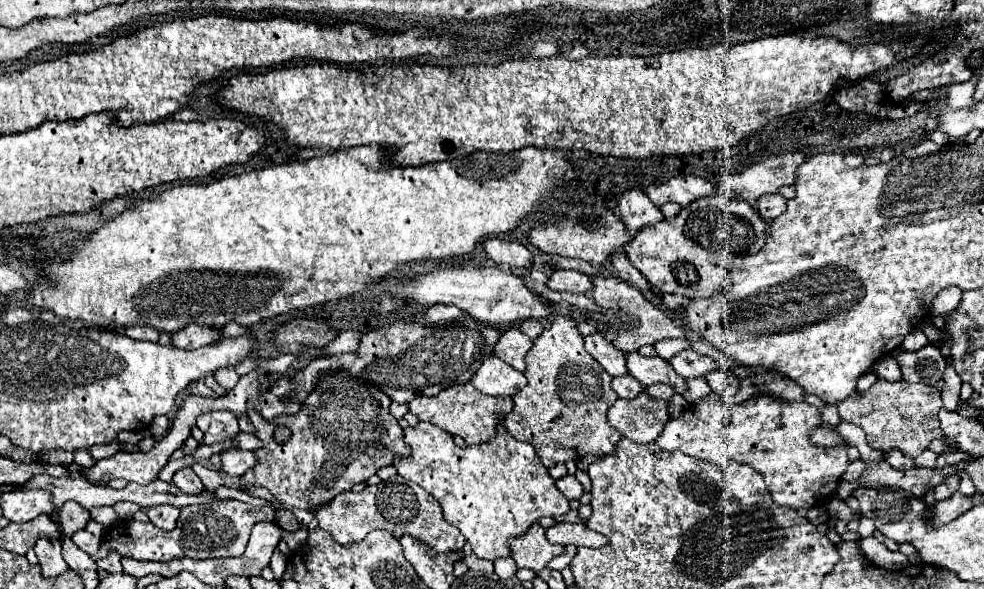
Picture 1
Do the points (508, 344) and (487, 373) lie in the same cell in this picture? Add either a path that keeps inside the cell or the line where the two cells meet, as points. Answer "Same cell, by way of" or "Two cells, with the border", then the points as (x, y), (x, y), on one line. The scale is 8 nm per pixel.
Two cells, with the border (492, 354), (495, 354), (497, 357), (499, 357), (499, 359), (506, 361), (509, 365), (511, 365), (511, 367), (517, 369), (517, 371), (524, 372)

